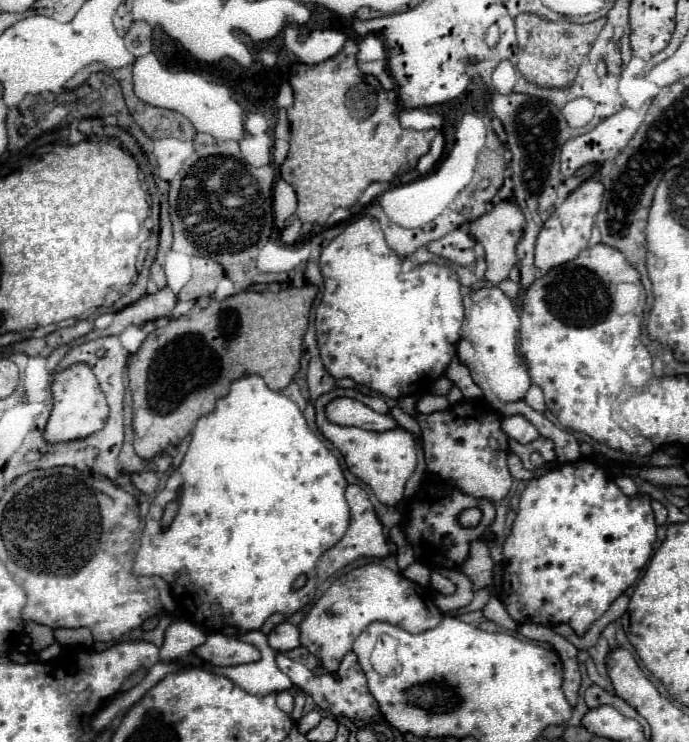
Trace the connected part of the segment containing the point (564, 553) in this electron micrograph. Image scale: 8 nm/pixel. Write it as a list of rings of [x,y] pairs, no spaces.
[[[579,460],[579,462],[569,462],[569,464],[561,464],[553,470],[549,470],[547,474],[531,480],[527,484],[527,488],[523,490],[521,494],[521,500],[519,500],[519,512],[517,512],[517,518],[513,522],[513,528],[511,528],[511,534],[509,538],[505,540],[503,544],[503,604],[507,608],[507,612],[511,614],[511,618],[515,622],[535,622],[535,624],[543,624],[543,626],[551,626],[551,622],[559,624],[559,622],[567,622],[579,636],[587,632],[587,628],[599,620],[607,608],[611,606],[611,602],[615,598],[619,598],[639,576],[641,568],[645,566],[645,562],[649,560],[651,552],[653,552],[653,544],[655,544],[655,518],[653,518],[653,510],[651,510],[651,498],[649,496],[643,496],[639,494],[637,498],[627,498],[619,486],[609,480],[607,472],[601,470],[595,462],[589,462],[589,460]]]

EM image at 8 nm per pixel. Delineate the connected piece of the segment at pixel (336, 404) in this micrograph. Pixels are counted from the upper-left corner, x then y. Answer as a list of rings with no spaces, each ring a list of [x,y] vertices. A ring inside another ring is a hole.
[[[353,398],[331,400],[331,404],[327,404],[327,418],[333,424],[357,426],[357,428],[367,428],[367,430],[377,430],[377,432],[385,432],[397,426],[391,414],[379,414]]]

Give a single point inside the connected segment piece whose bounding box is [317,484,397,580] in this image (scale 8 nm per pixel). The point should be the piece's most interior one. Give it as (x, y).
(364, 538)

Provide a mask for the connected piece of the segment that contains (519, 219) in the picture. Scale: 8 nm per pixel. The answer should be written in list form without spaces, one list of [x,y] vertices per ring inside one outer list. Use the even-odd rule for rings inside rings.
[[[503,200],[499,204],[493,206],[491,212],[483,214],[481,218],[473,220],[471,222],[471,234],[475,236],[477,242],[483,244],[485,248],[485,260],[487,260],[487,274],[485,274],[485,280],[489,284],[499,284],[503,282],[511,268],[517,264],[517,254],[515,254],[515,246],[523,234],[523,212],[519,210],[519,206],[511,200]]]

